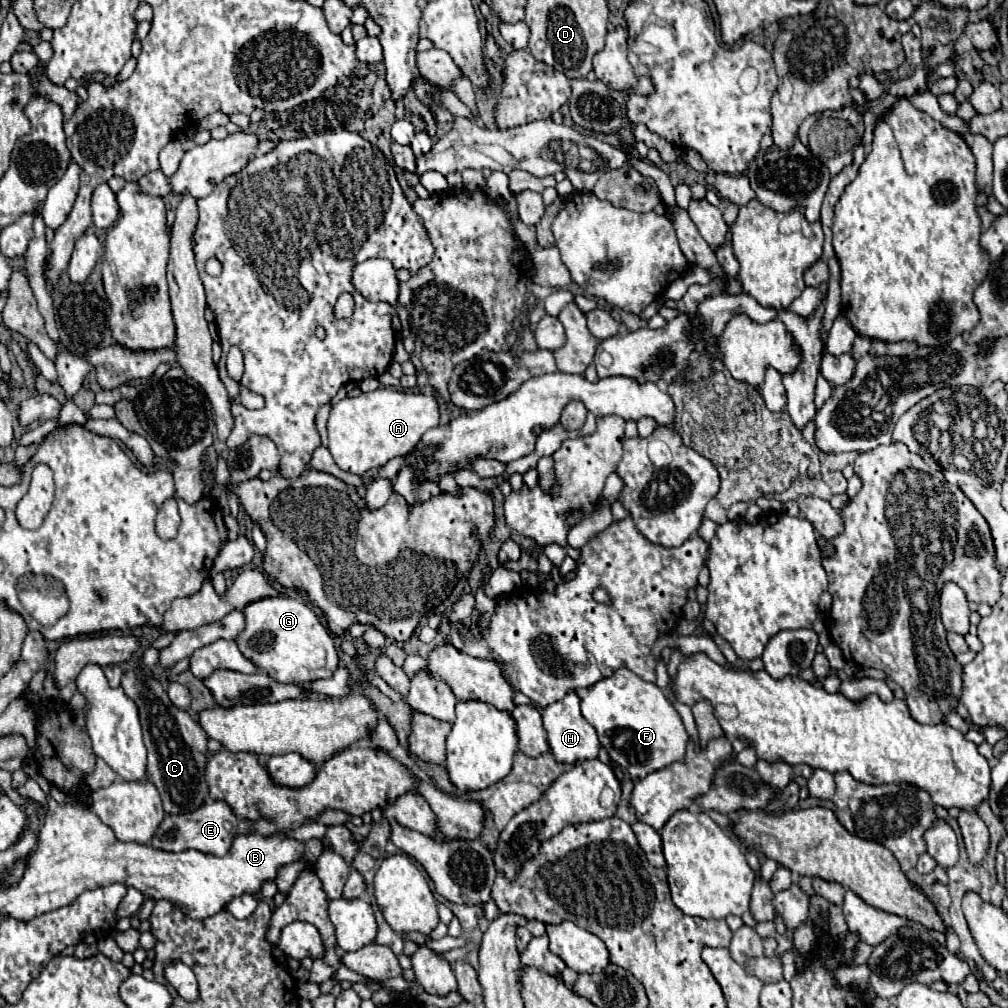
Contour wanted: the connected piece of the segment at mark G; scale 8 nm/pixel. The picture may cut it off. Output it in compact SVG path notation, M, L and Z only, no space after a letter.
M269 597L257 599L243 609L245 629L235 637L239 651L251 659L259 671L265 671L279 683L311 683L327 679L337 669L337 649L327 627L315 615L315 609L301 599Z

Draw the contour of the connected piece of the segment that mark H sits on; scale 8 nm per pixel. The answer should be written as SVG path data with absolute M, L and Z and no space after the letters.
M567 693L561 701L555 701L541 711L543 725L545 725L545 731L547 731L549 749L551 749L553 757L557 759L557 763L575 765L575 763L581 763L581 759L595 759L599 749L601 749L595 729L581 715L579 701L581 699L579 699L577 693Z

